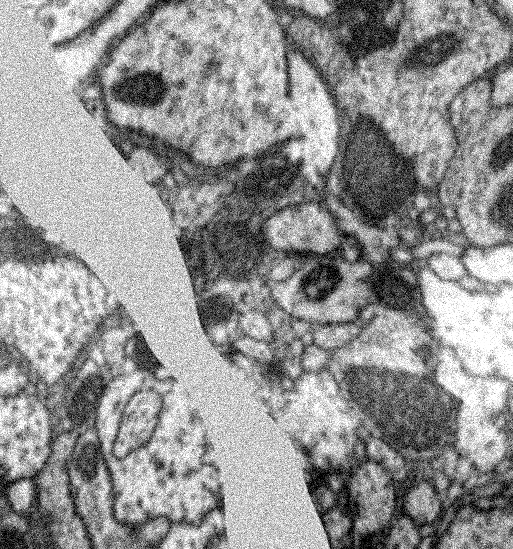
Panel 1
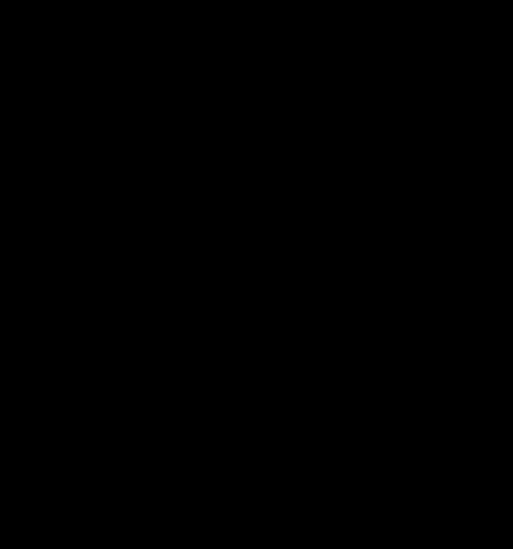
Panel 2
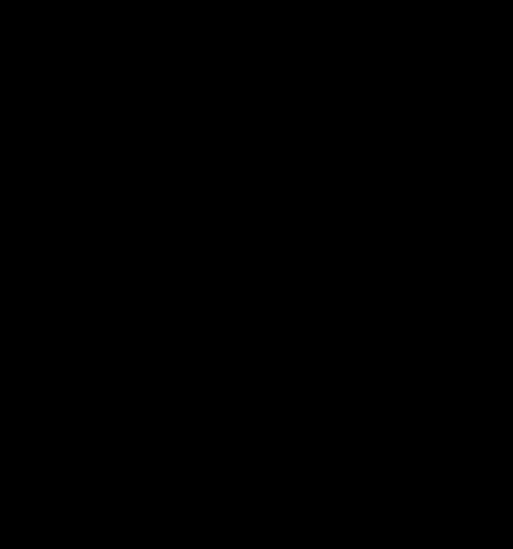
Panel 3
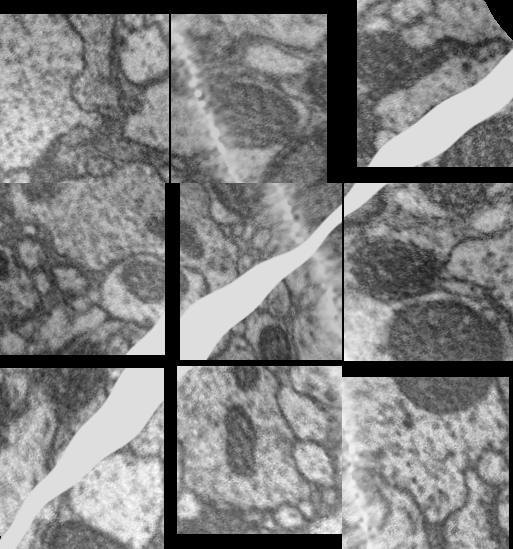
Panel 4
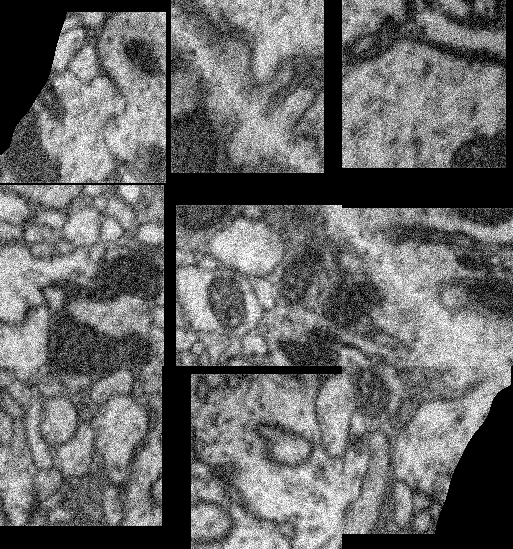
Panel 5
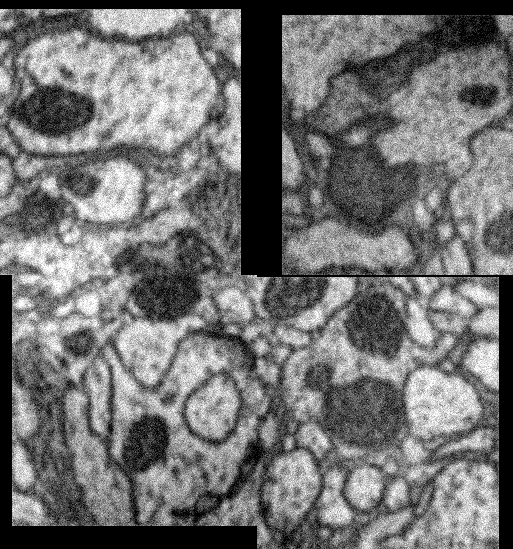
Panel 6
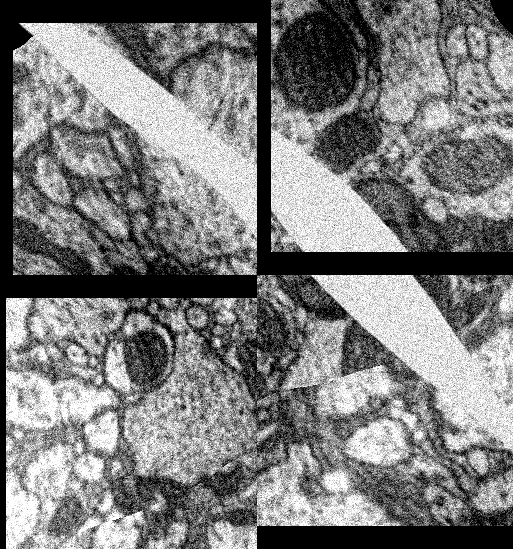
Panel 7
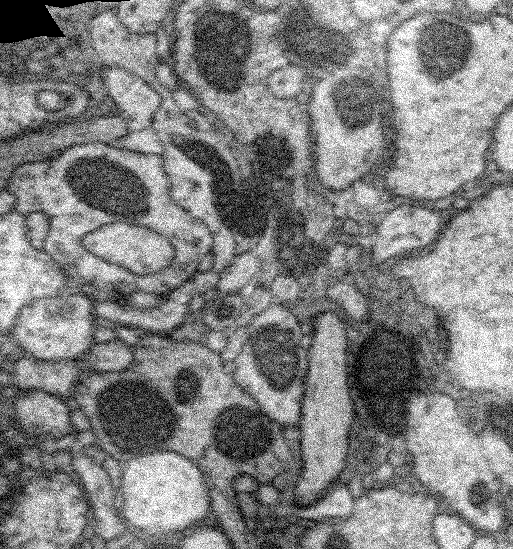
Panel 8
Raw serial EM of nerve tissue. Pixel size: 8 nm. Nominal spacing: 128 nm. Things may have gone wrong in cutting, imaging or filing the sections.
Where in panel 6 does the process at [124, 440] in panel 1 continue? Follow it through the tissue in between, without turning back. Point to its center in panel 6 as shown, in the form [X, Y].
[149, 344]

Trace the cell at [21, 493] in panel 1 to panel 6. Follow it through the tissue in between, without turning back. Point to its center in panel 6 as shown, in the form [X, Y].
[21, 467]

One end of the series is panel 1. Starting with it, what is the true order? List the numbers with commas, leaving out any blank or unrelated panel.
1, 5, 6, 8, 7, 4

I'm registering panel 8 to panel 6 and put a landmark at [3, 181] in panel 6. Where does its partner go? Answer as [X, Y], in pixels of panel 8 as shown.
[357, 4]

